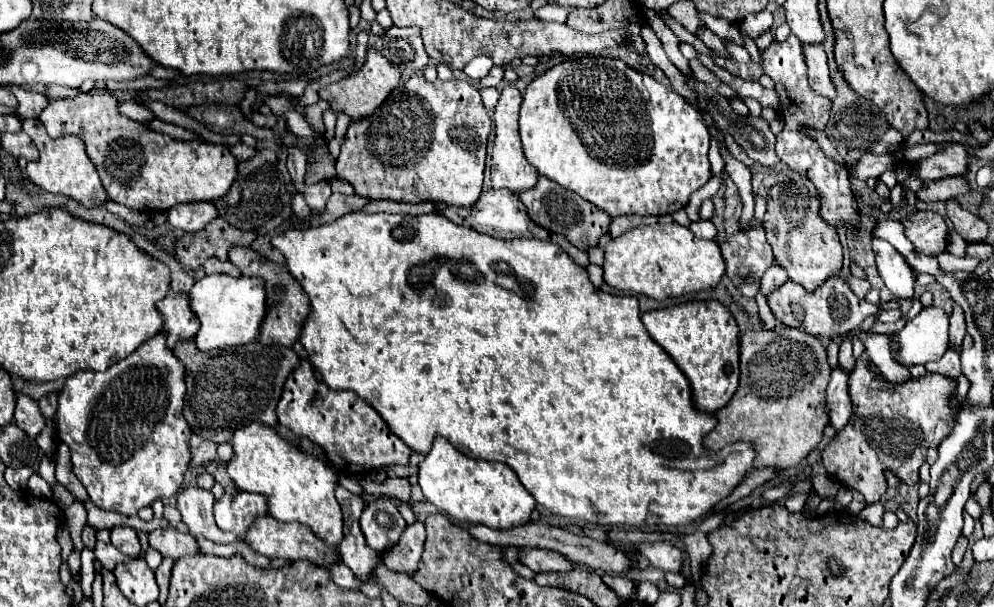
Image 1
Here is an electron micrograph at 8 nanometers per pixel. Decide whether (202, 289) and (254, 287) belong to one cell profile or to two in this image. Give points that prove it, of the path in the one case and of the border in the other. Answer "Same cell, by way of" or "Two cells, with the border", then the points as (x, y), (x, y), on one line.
Same cell, by way of (222, 306), (249, 297)

